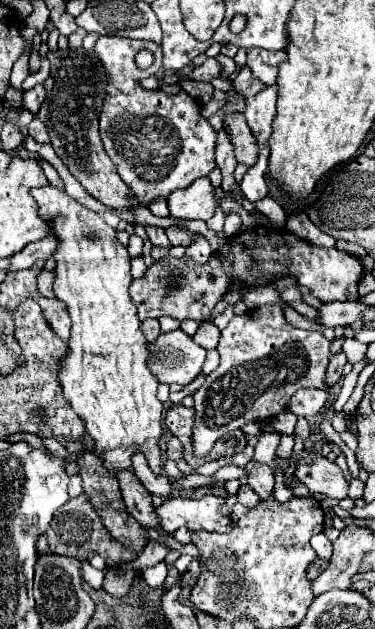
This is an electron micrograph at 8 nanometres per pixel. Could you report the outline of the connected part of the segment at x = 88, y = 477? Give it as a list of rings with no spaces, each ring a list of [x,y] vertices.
[[[81,450],[81,452],[77,454],[77,460],[75,460],[75,462],[77,462],[79,468],[81,468],[81,470],[79,470],[79,476],[81,476],[81,480],[83,480],[83,494],[87,494],[91,506],[93,506],[95,512],[101,516],[101,522],[103,522],[103,526],[109,530],[109,534],[111,534],[115,540],[119,540],[121,544],[125,544],[129,550],[133,550],[133,552],[143,552],[145,544],[149,542],[149,534],[147,534],[147,530],[145,530],[143,526],[139,526],[139,522],[135,522],[135,518],[131,518],[131,516],[127,514],[125,504],[123,504],[123,500],[121,500],[121,490],[119,490],[117,478],[109,476],[107,470],[103,470],[101,460],[99,460],[95,454],[91,454],[89,450],[85,450],[85,452]]]

